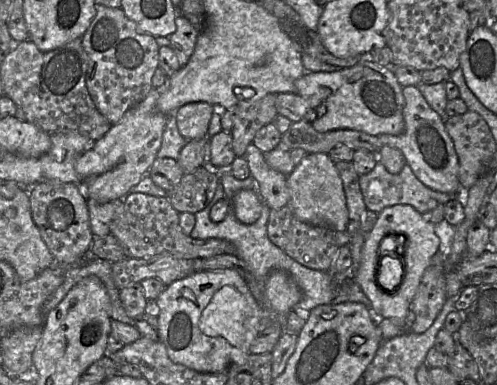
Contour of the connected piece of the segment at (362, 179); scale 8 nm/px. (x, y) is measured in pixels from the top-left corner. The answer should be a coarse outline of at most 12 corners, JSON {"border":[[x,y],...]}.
{"border":[[381,161],[359,176],[366,208],[410,205],[425,215],[435,199],[458,197],[428,188],[408,163],[391,174]]}

